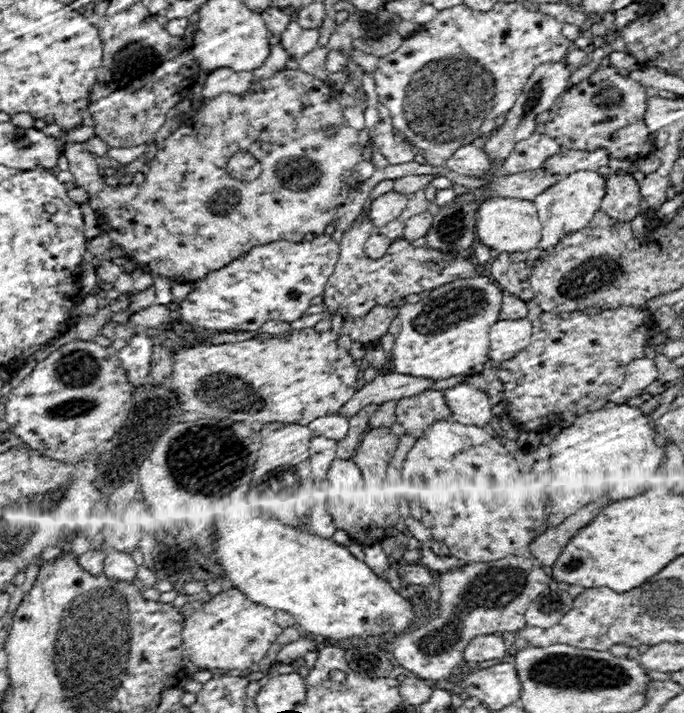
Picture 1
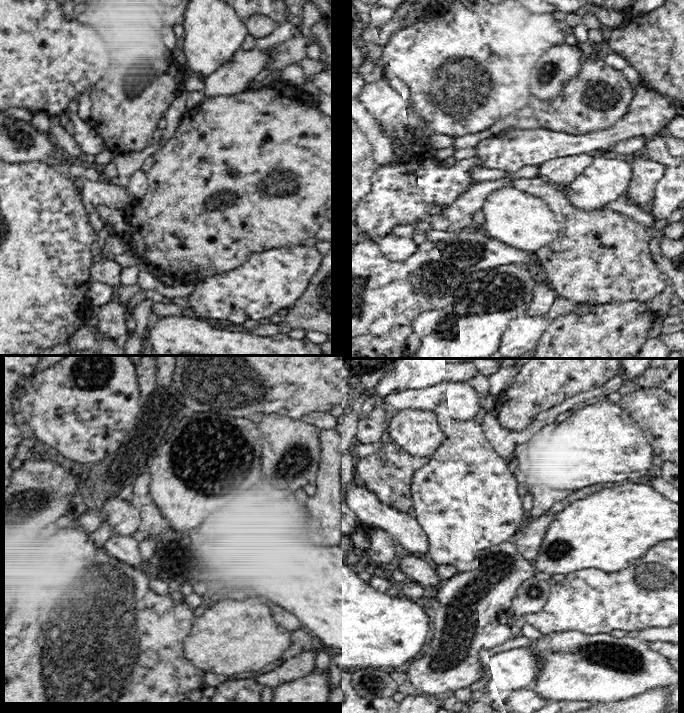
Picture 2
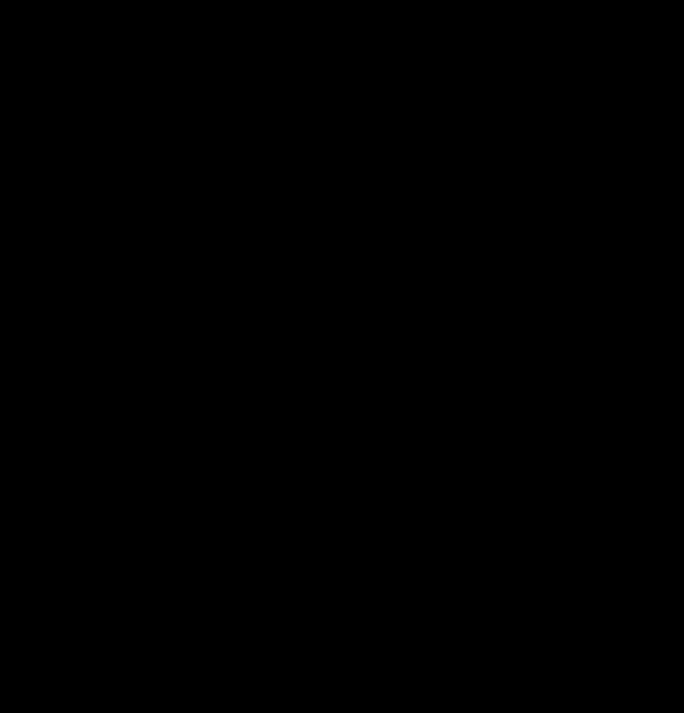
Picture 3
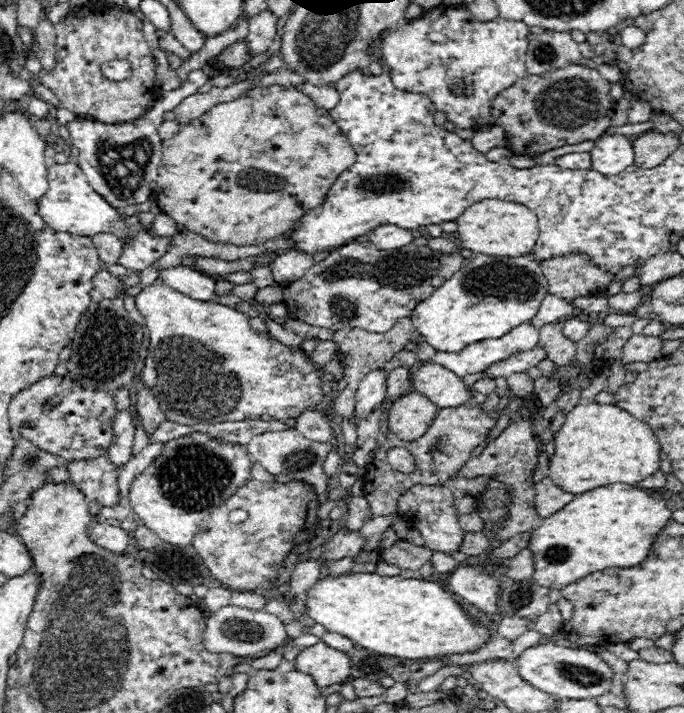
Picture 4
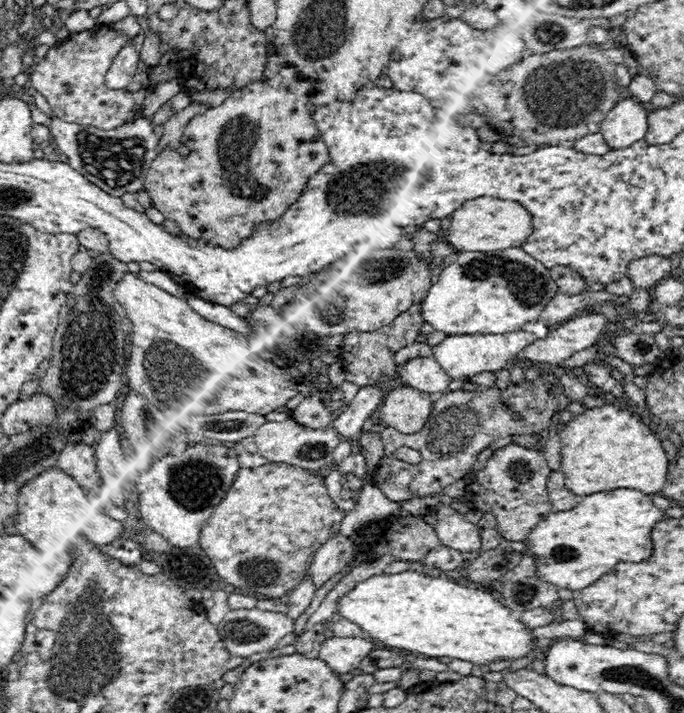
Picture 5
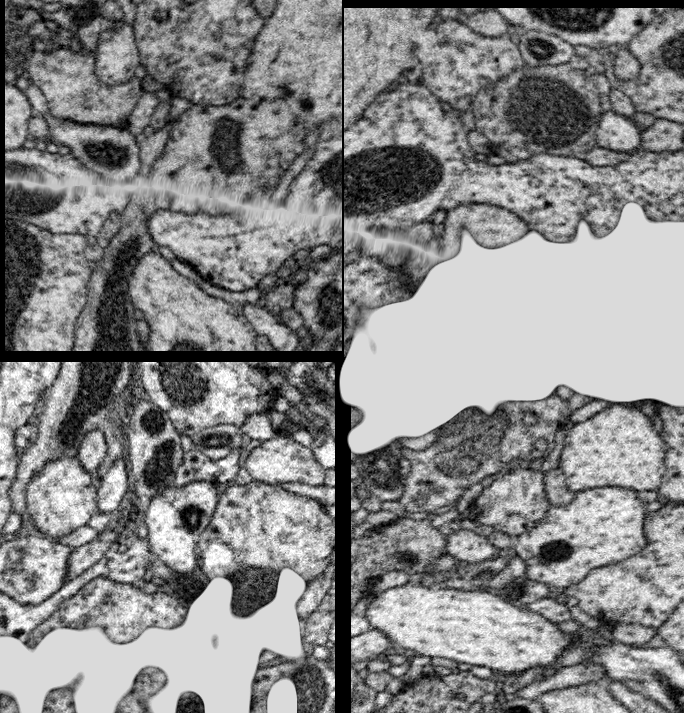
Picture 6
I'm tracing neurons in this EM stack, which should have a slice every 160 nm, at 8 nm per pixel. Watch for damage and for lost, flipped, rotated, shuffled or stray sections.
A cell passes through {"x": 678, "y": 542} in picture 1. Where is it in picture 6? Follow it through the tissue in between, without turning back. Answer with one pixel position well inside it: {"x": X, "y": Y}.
{"x": 604, "y": 527}

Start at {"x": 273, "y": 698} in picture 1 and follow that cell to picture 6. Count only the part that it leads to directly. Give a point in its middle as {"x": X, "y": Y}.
{"x": 368, "y": 646}

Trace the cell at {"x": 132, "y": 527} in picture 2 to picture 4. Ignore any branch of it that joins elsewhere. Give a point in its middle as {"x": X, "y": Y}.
{"x": 98, "y": 480}

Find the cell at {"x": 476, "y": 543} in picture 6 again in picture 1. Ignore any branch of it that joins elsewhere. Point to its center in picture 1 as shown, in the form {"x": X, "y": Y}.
{"x": 343, "y": 476}

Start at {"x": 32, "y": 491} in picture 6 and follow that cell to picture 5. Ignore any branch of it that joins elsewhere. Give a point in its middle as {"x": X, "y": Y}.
{"x": 101, "y": 661}

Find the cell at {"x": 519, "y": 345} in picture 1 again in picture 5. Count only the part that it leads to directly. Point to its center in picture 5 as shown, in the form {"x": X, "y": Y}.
{"x": 463, "y": 355}

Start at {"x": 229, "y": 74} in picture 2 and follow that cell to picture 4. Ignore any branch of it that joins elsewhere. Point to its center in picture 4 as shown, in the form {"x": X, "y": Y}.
{"x": 262, "y": 33}

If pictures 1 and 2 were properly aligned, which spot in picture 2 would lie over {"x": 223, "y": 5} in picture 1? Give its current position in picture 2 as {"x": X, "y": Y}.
{"x": 216, "y": 19}

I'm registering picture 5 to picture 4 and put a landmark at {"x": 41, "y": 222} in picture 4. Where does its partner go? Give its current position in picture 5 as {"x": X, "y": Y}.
{"x": 33, "y": 218}

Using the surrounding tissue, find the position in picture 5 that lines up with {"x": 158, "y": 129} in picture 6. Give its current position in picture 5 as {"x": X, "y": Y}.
{"x": 161, "y": 130}

